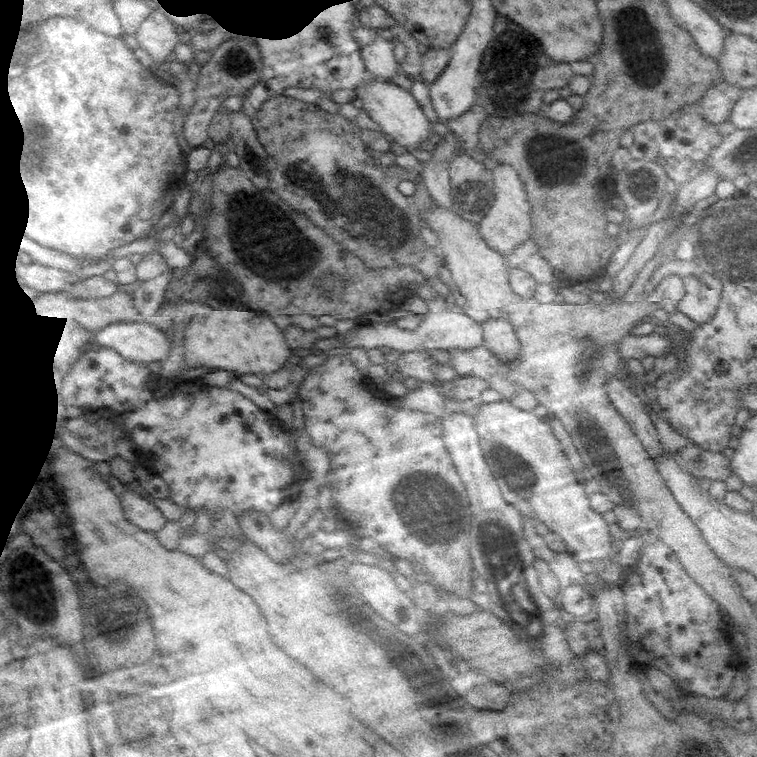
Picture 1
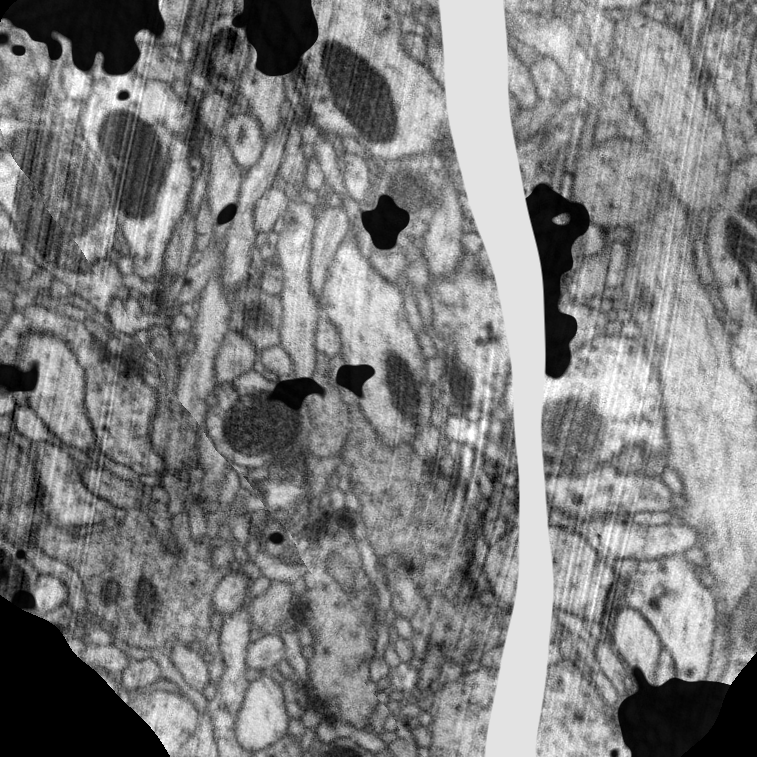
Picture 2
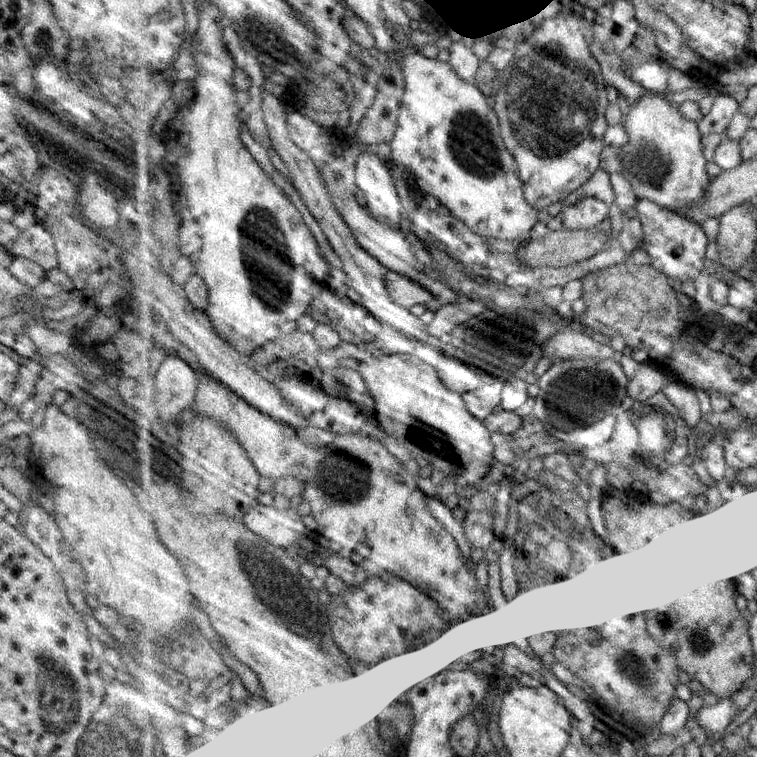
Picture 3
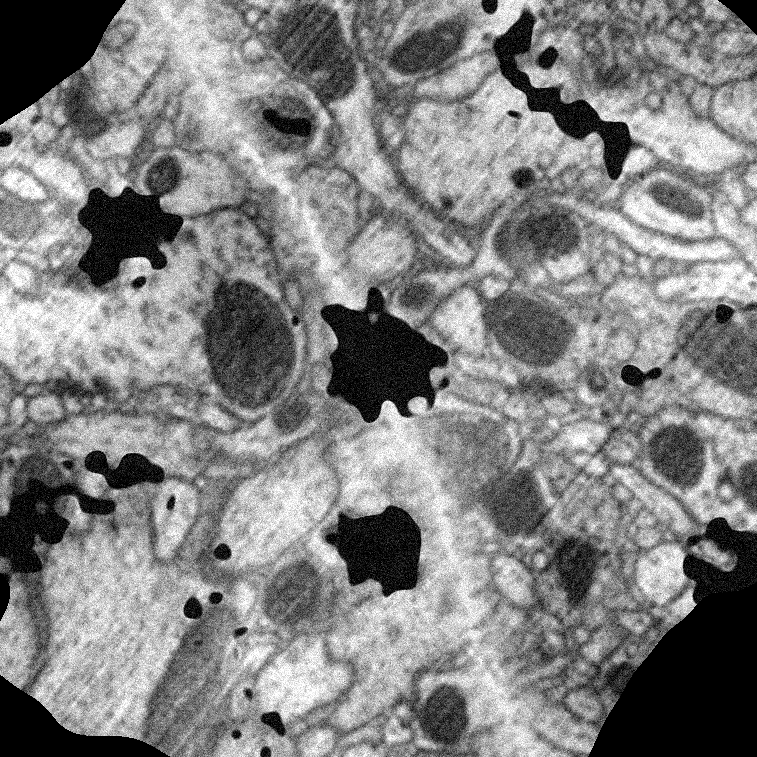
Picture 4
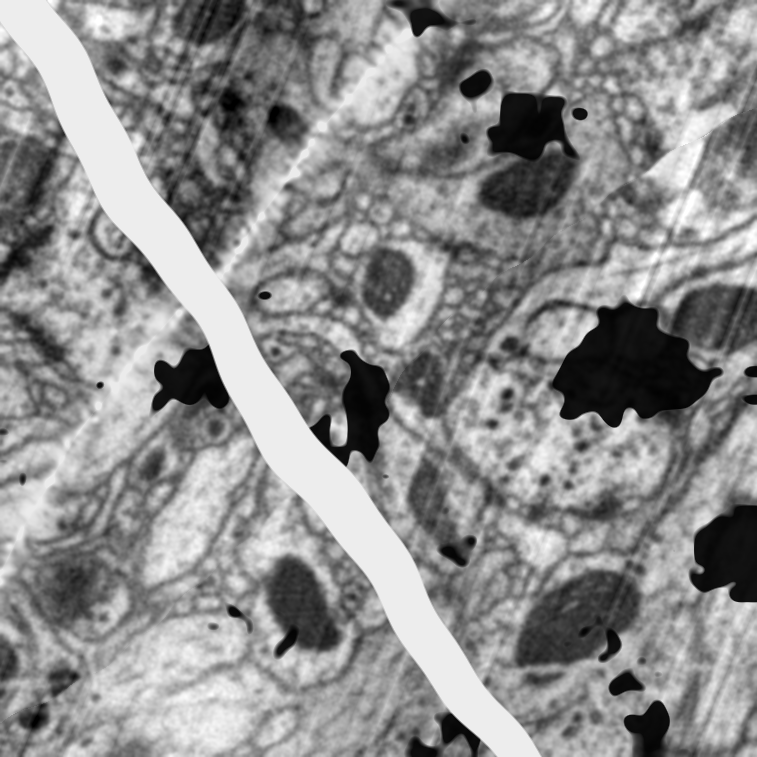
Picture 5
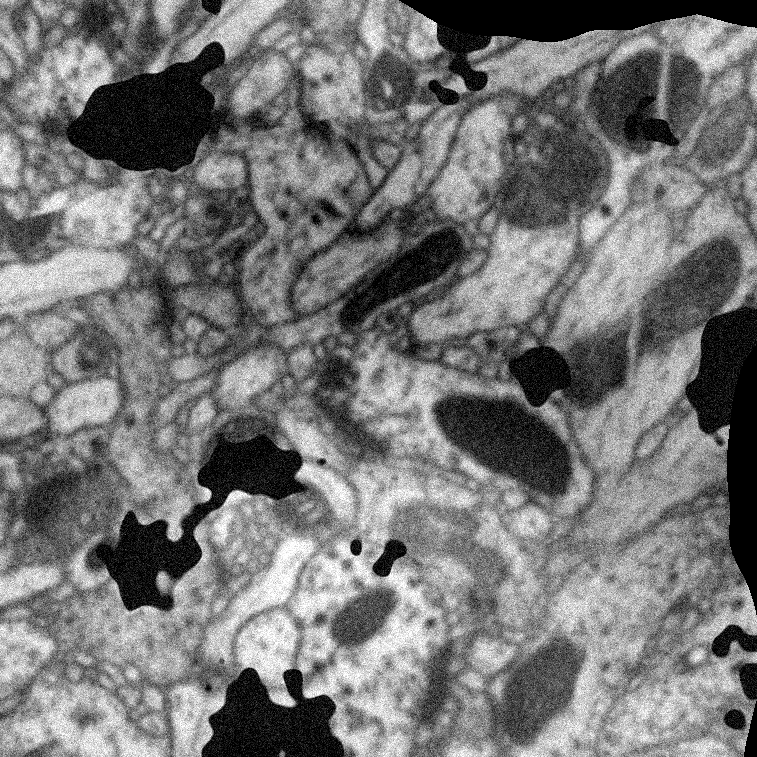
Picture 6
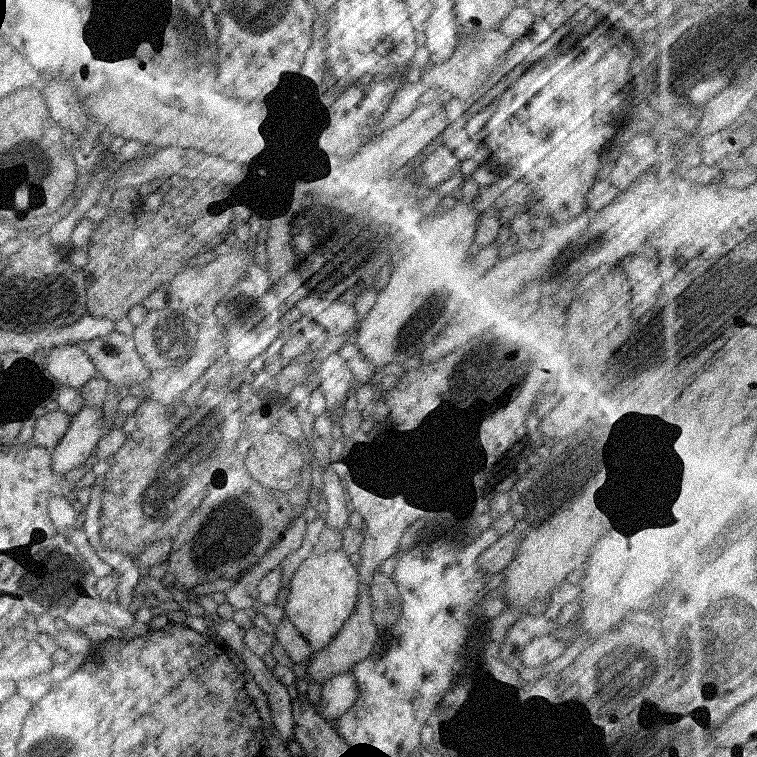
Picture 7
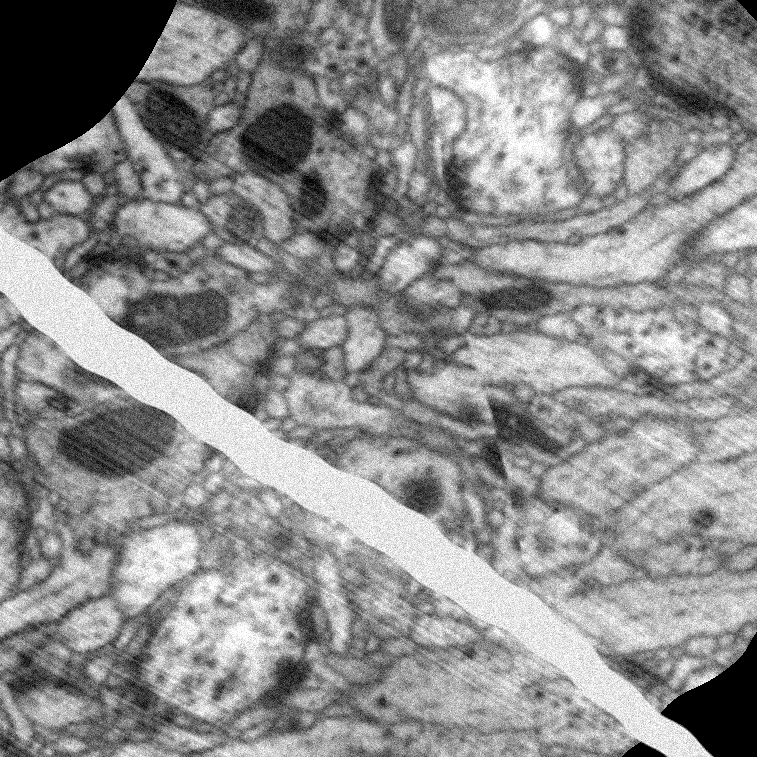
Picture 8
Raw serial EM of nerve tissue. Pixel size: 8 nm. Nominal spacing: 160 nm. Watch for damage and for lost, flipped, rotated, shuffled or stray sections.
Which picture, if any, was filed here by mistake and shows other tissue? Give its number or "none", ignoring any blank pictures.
4

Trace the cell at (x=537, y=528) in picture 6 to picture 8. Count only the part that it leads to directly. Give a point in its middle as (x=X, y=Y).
(x=433, y=630)

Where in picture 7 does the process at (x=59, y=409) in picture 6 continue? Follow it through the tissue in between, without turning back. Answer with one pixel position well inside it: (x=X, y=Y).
(x=83, y=437)

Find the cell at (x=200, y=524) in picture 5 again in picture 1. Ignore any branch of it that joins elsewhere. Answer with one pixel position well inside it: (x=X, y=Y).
(x=531, y=471)

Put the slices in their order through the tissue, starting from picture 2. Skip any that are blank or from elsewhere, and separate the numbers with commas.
2, 3, 7, 1, 8, 5, 6

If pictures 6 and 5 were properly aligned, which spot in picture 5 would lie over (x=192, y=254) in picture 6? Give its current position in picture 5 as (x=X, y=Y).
(x=226, y=184)

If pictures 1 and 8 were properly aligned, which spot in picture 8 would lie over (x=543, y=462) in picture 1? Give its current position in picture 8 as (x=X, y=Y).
(x=466, y=381)

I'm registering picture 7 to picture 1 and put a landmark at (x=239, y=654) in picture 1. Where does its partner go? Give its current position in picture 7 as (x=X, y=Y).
(x=651, y=551)

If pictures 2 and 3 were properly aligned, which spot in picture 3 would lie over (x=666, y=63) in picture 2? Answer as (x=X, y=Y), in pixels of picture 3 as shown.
(x=70, y=453)

